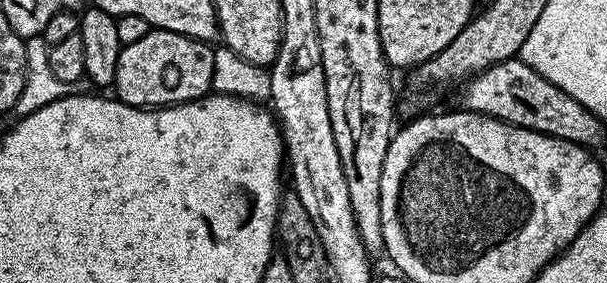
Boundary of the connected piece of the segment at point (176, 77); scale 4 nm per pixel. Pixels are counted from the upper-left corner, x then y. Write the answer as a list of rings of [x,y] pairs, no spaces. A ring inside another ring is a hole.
[[[149,29],[142,40],[123,47],[118,56],[118,72],[114,83],[115,97],[131,106],[159,108],[178,102],[192,102],[212,90],[214,49],[169,30]]]

